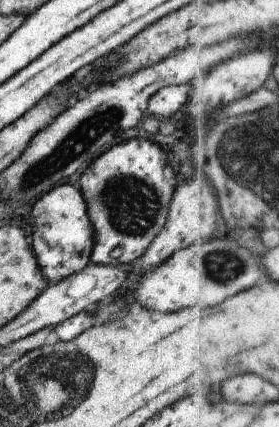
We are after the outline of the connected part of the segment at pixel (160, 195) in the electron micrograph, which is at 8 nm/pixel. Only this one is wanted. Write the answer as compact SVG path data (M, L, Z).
M131 138L96 157L79 177L94 231L91 264L125 265L141 257L165 225L181 166L169 163L158 143Z

